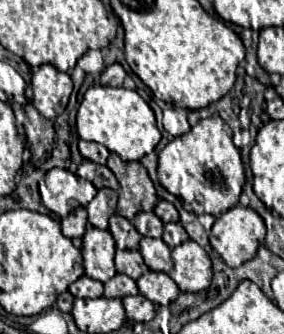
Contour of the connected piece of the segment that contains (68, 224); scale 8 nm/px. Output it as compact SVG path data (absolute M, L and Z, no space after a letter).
M81 206L61 220L61 230L67 238L81 238L85 234L85 226L87 226L87 210Z

